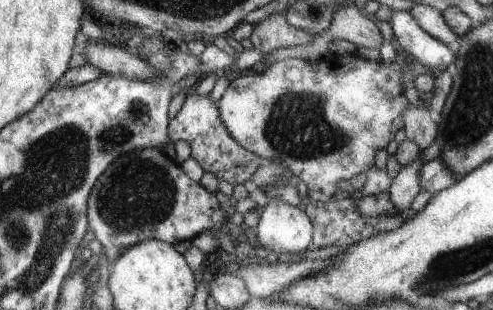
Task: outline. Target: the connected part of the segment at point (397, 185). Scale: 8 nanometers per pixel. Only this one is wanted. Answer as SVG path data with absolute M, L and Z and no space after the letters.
M417 158L408 166L402 166L395 179L392 179L387 191L394 206L400 212L399 214L403 215L404 219L408 217L407 212L411 208L413 199L420 192L419 172L424 163L421 158Z

